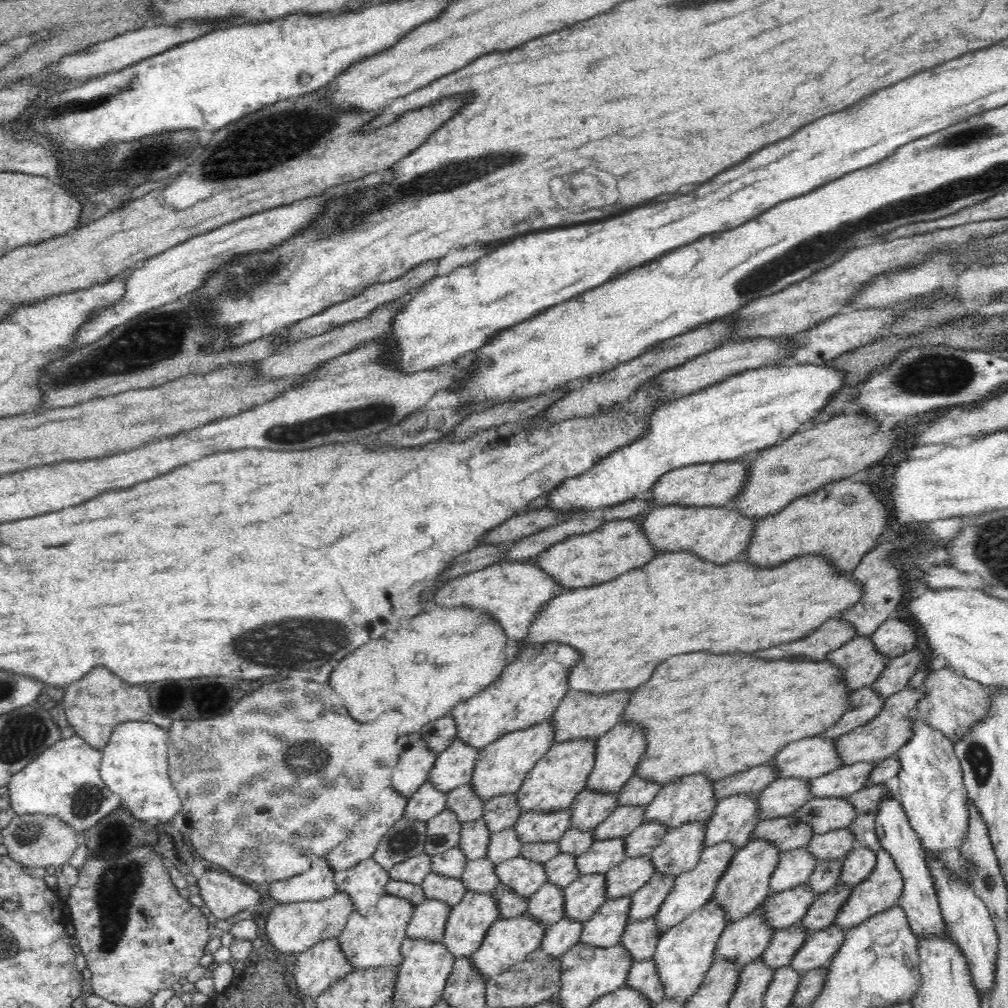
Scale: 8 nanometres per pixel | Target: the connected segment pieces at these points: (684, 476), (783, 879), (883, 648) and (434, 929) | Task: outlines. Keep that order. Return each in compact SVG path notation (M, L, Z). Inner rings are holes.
M749 460L720 461L702 463L677 468L662 476L652 488L652 499L655 507L686 506L686 507L722 507L738 497L746 486Z
M808 847L781 852L776 870L772 872L770 878L770 892L782 892L806 883L819 861L808 852Z
M903 614L890 616L870 638L876 651L887 657L898 657L910 652L918 642L914 622L903 619Z
M426 899L416 905L406 928L406 937L442 941L452 907L438 899Z

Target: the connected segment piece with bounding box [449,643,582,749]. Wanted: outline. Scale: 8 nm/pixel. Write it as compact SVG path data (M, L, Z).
M536 643L521 652L518 660L506 665L498 680L450 710L450 716L456 721L456 738L460 741L481 749L505 734L550 719L556 712L558 704L569 691L570 670L582 660L582 656L578 650L562 643Z

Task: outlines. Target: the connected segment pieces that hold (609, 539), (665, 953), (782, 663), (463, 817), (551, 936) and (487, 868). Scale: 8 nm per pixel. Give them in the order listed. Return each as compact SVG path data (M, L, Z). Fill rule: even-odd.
M625 519L607 522L591 534L568 536L566 540L554 544L552 548L548 548L546 552L528 562L533 562L542 571L548 573L560 585L560 588L570 590L590 588L626 575L626 572L646 567L646 564L659 554L656 547L647 540L641 526L630 519Z
M708 901L704 906L694 910L680 924L662 933L652 961L656 963L656 970L668 1000L686 1002L700 989L715 959L714 948L716 948L718 938L728 925L726 911L718 903Z
M694 652L694 654L672 656L670 660L666 660L664 664L660 664L656 668L656 672L652 674L652 678L646 684L636 688L636 694L630 698L630 702L626 704L625 711L622 712L621 721L644 726L646 728L646 736L648 736L646 738L648 748L642 754L642 758L638 762L638 769L633 777L650 779L664 786L687 775L704 774L708 779L715 781L738 772L745 772L754 766L770 762L786 744L802 740L802 738L808 738L808 736L818 736L824 730L832 728L852 708L850 697L848 696L850 696L850 690L848 690L848 685L846 685L844 671L840 671L840 668L826 660L782 659L766 662L766 660L758 660L758 658L750 656L750 654L708 654L708 652Z
M470 783L454 788L446 795L446 809L456 813L458 821L462 824L476 820L484 814L485 800L474 793Z
M563 916L556 924L547 927L542 944L540 944L540 951L550 956L562 956L579 943L583 923Z
M488 857L469 860L460 879L468 891L490 893L499 883L498 875L494 873L496 865Z

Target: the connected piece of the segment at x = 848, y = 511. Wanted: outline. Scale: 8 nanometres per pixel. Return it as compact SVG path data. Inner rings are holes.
M849 477L825 484L824 487L818 488L818 491L794 500L781 512L760 519L741 559L749 564L768 568L790 562L801 555L818 555L831 562L841 574L850 575L859 566L862 558L882 542L883 537L888 536L893 514L884 506L886 499L882 495L878 487L874 488L869 483L852 482Z

